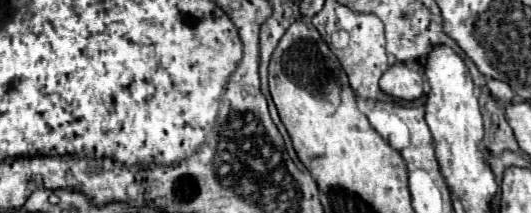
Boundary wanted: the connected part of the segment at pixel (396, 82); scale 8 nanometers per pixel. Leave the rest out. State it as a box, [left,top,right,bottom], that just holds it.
[379,62,423,100]

